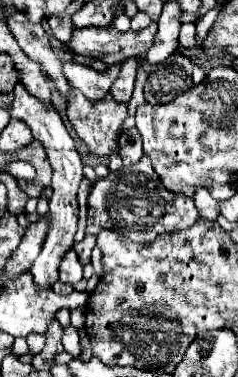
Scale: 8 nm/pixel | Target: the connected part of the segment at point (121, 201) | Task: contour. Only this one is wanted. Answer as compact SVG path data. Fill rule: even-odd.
M143 157L139 163L131 165L129 169L121 167L109 177L95 181L87 201L85 239L75 243L73 249L77 251L81 265L87 265L91 261L91 251L95 247L97 233L103 229L111 229L135 243L151 243L157 235L173 233L189 227L189 221L185 219L191 219L191 223L197 219L197 209L193 207L193 199L175 197L167 193L157 173L151 169L151 161Z

